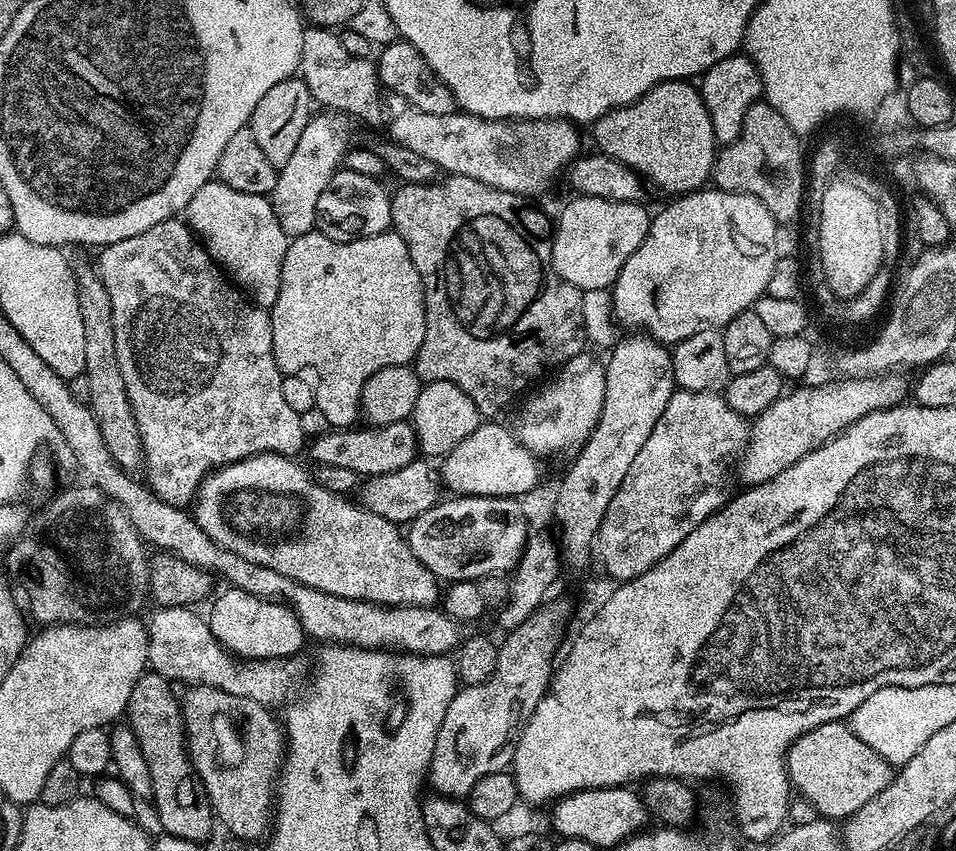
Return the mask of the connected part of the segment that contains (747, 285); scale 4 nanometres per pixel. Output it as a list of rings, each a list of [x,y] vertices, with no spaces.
[[[715,186],[709,187],[707,190],[681,194],[667,202],[669,204],[657,216],[655,213],[649,219],[648,233],[642,246],[638,246],[638,250],[634,250],[634,254],[630,254],[630,258],[626,258],[626,266],[622,266],[615,285],[611,289],[611,294],[613,298],[612,314],[617,325],[624,327],[625,324],[628,330],[646,330],[647,335],[651,336],[657,344],[674,346],[678,342],[690,338],[690,334],[698,334],[698,330],[703,328],[723,329],[736,315],[749,311],[756,301],[767,293],[770,274],[778,259],[778,251],[776,252],[778,222],[770,214],[770,210],[766,210],[766,206],[762,206],[762,202],[758,202],[758,198],[741,192],[722,192]]]

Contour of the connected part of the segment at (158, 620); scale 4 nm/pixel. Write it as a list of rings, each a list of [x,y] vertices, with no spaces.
[[[191,607],[155,609],[148,626],[148,668],[157,672],[167,680],[179,682],[185,680],[185,685],[195,686],[205,684],[218,690],[226,690],[226,694],[234,694],[238,698],[254,698],[254,702],[269,706],[283,705],[297,695],[296,687],[304,680],[304,668],[300,665],[299,655],[289,656],[282,660],[242,660],[227,652],[214,638],[207,619],[203,615],[195,616]]]

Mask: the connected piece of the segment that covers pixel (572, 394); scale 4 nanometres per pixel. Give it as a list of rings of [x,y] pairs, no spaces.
[[[585,350],[570,358],[570,362],[566,362],[555,375],[545,379],[535,389],[537,392],[532,397],[529,395],[523,401],[525,404],[520,408],[514,435],[520,444],[526,446],[526,450],[533,452],[536,457],[560,456],[563,452],[575,453],[587,442],[596,428],[604,409],[606,364],[601,357],[599,360],[598,357],[591,356],[590,352]]]

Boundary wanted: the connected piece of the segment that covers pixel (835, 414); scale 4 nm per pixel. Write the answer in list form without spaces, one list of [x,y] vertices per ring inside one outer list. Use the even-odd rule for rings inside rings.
[[[900,374],[879,378],[840,378],[837,384],[820,384],[817,388],[800,388],[777,398],[762,415],[755,417],[748,444],[738,457],[736,472],[741,485],[770,482],[782,470],[794,466],[806,454],[818,450],[828,440],[846,431],[854,422],[880,408],[894,408],[905,403],[910,384]],[[792,392],[792,393],[791,393]]]

